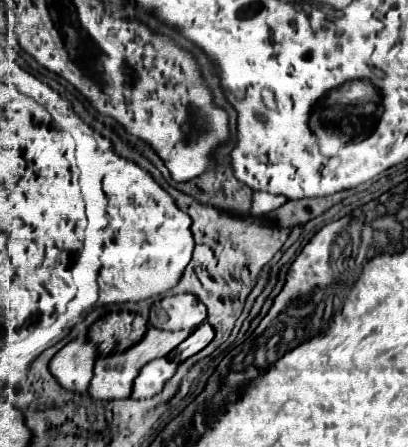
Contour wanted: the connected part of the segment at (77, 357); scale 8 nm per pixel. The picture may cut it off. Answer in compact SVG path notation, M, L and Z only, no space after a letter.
M73 339L61 347L49 363L51 375L69 391L87 393L89 381L93 377L93 363L97 359L95 345L87 339Z

